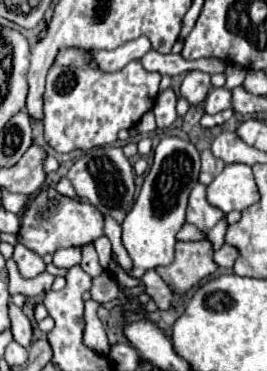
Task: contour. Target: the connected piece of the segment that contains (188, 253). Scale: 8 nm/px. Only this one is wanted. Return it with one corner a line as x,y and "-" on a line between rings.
205,238
195,242
177,242
173,264
157,268
157,274
173,292
183,294
215,270
217,264
213,262
213,244

